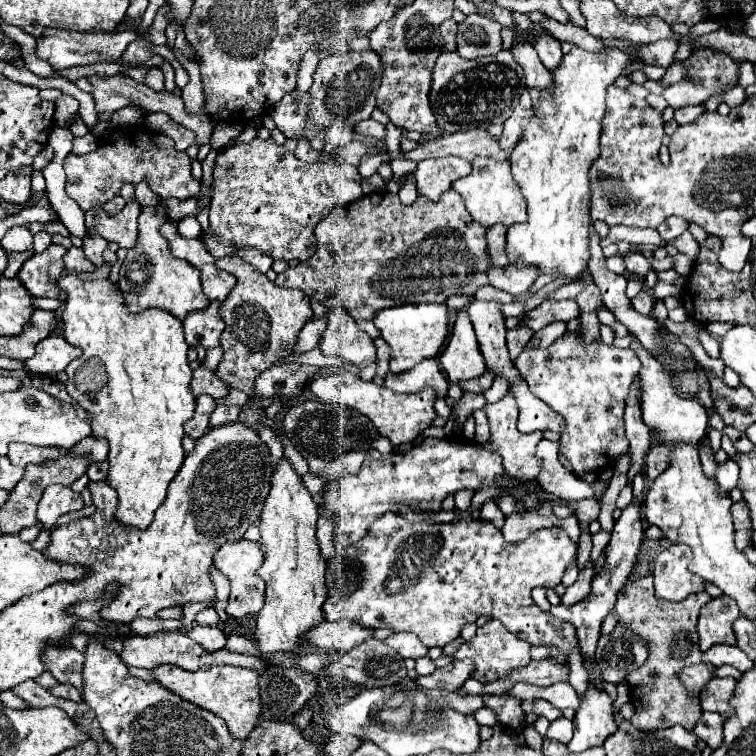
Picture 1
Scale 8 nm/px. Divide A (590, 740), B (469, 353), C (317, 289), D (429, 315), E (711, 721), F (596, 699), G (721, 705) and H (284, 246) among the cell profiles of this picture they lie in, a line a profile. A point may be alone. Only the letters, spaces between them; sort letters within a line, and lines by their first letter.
A F
B
C
D
E
G
H

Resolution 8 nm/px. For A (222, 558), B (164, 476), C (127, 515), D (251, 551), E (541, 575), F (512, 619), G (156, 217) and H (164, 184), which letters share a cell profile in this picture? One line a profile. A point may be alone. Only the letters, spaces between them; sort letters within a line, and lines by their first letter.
A D
B C
E F
G
H

